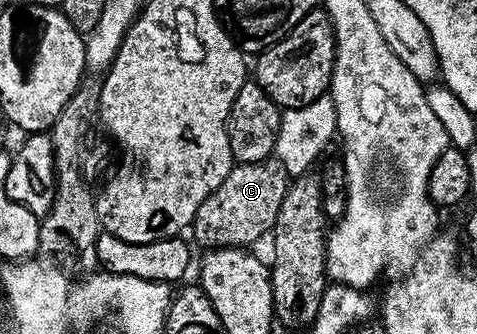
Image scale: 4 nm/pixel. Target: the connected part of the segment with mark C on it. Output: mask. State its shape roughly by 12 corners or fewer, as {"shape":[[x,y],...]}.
{"shape":[[272,156],[232,165],[195,212],[203,248],[247,248],[289,185]]}

